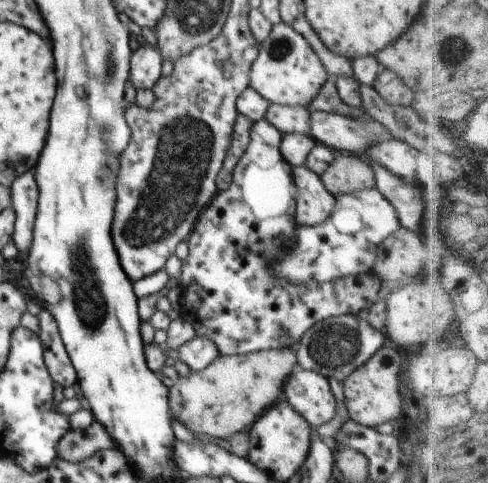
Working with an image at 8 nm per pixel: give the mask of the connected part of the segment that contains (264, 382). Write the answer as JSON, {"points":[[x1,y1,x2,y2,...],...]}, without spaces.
{"points":[[294,347,266,349,245,355,219,355,203,371,180,377,168,389,170,413,194,435,205,433,215,439,229,439,250,428,263,412,282,398,285,379,297,367]]}

